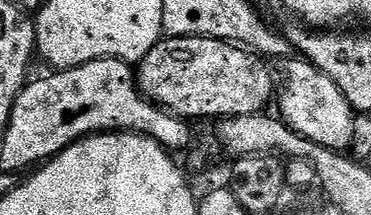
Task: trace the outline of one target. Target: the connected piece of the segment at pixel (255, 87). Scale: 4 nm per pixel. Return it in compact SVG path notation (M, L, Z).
M180 37L180 38L162 38L154 46L154 50L150 50L150 54L146 54L144 60L139 61L138 67L135 69L136 85L139 86L140 92L147 100L157 104L158 107L164 108L167 112L171 112L174 116L179 116L185 122L197 122L196 120L212 120L217 118L231 118L233 116L258 116L265 111L264 108L268 103L274 100L274 72L267 68L268 65L259 55L253 54L247 48L230 44L226 41L218 41L210 37Z

